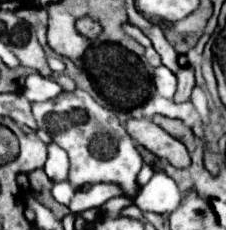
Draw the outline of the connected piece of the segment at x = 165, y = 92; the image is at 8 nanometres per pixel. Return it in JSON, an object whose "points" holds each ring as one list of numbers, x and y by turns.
{"points":[[160,65,154,71,154,85,156,85,158,95,174,97,174,93,176,93,176,75,168,67]]}

